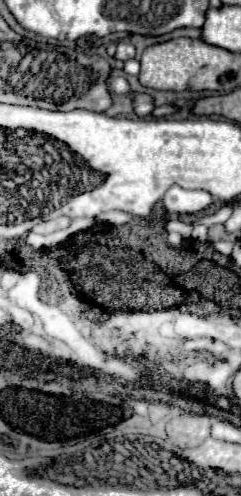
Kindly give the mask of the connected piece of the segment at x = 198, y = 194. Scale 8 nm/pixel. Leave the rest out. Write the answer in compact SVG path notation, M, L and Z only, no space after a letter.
M172 185L164 195L164 207L168 213L194 215L208 209L214 203L214 197L208 191L188 191L178 185Z

